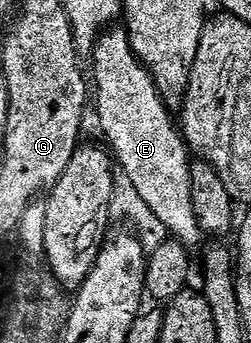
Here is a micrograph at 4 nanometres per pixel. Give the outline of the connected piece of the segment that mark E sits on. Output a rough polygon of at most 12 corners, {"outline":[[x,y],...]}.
{"outline":[[124,27],[92,49],[116,167],[196,249],[191,149]]}

